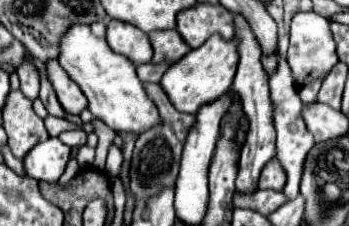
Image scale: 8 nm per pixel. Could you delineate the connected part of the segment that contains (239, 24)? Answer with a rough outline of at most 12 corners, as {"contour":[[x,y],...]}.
{"contour":[[235,16],[239,66],[233,92],[249,118],[237,192],[253,194],[275,158],[269,76],[261,46]]}

